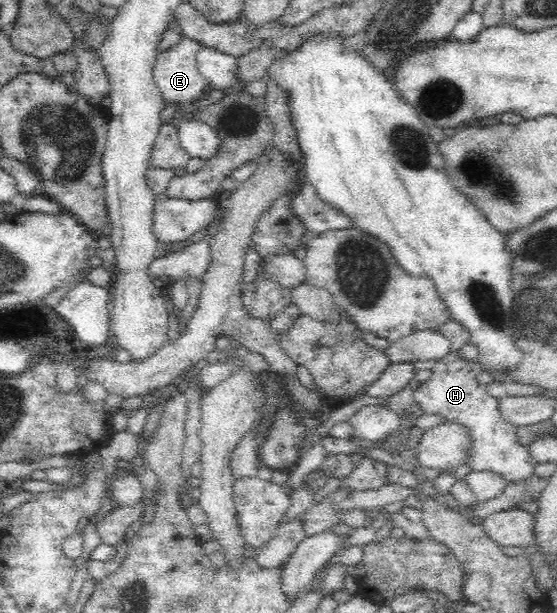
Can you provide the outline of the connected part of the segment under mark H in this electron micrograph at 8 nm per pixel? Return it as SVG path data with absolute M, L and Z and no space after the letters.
M451 353L437 361L432 376L422 382L414 391L412 402L416 403L424 415L439 415L446 420L456 420L470 428L472 457L468 463L474 471L494 472L507 484L524 484L532 475L535 466L529 448L515 440L516 428L505 422L499 407L500 399L490 396L485 385L478 383L477 375L484 372L476 360L465 361Z

